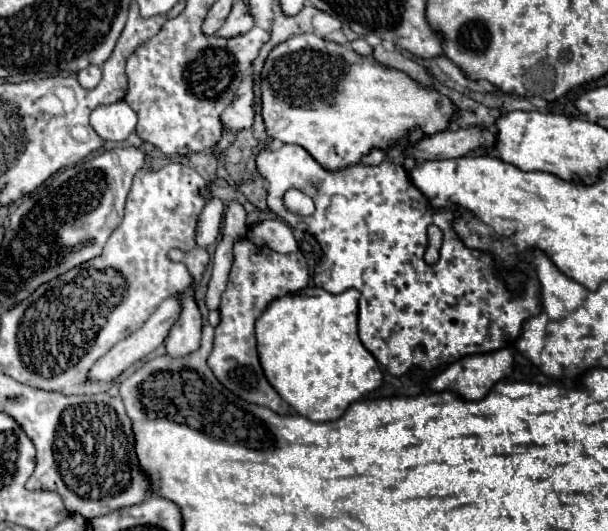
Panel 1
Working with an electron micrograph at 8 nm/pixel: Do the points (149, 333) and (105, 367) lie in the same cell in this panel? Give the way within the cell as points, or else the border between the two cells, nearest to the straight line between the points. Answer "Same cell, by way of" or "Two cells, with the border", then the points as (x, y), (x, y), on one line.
Same cell, by way of (126, 355)

